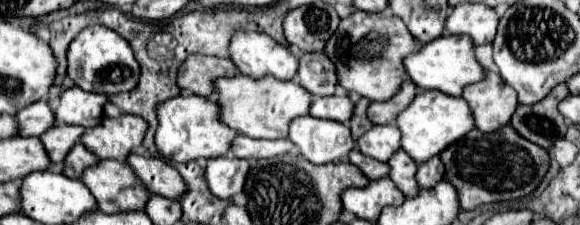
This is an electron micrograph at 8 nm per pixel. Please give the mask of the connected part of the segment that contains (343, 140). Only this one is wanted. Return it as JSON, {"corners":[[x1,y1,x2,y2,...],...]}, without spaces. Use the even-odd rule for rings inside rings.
{"corners":[[309,115,297,117,291,123,289,139,299,147,305,159,317,165,343,161,355,147,345,123,315,119]]}

